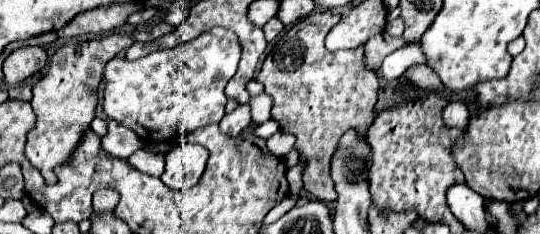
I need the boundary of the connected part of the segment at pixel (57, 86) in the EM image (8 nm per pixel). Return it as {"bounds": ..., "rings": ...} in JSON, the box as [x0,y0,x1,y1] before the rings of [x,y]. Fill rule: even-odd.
{"bounds":[26,35,132,173],"rings":[[[108,35],[84,41],[76,47],[62,47],[54,53],[46,75],[34,85],[34,97],[30,101],[36,113],[36,127],[28,133],[26,157],[42,173],[44,163],[60,165],[68,161],[72,149],[76,149],[82,137],[82,129],[88,127],[94,119],[94,109],[98,103],[96,91],[104,65],[124,53],[132,43],[132,37],[128,35]]]}

